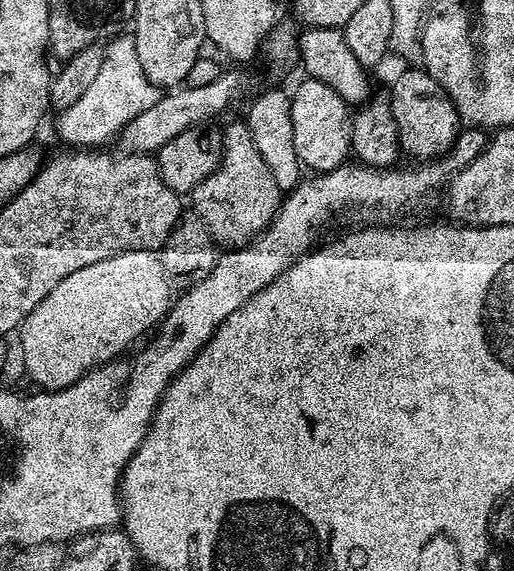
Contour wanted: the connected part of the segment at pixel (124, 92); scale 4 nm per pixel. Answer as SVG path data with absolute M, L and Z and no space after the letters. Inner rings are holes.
M122 32L117 36L111 37L105 45L104 65L100 67L100 73L95 77L94 83L85 90L84 96L72 104L72 108L61 111L57 115L58 119L54 122L54 130L67 142L70 148L96 148L100 142L106 142L109 138L117 139L121 135L122 129L136 116L148 112L160 97L159 87L144 76L144 68L140 68L140 56L136 56L136 44L134 43L133 33Z

